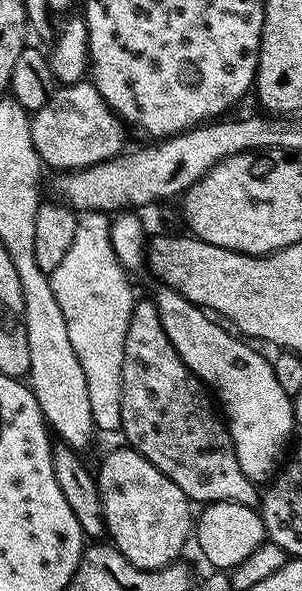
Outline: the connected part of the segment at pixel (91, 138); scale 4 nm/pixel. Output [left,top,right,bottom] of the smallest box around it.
[31,80,124,172]

